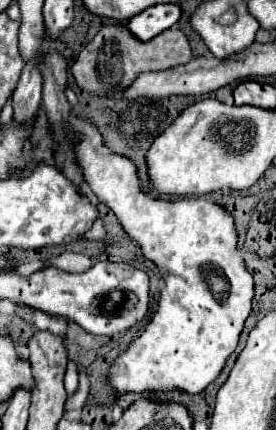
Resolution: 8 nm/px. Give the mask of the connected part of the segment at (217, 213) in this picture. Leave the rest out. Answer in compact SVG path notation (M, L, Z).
M73 114L69 128L75 132L75 138L77 138L75 154L77 154L77 160L79 160L81 168L83 168L85 182L87 182L89 188L97 194L99 202L107 204L107 206L115 212L115 216L119 218L119 222L121 222L121 226L125 228L125 232L141 246L145 258L149 258L149 260L153 260L153 262L157 264L157 268L161 270L161 274L163 274L163 278L165 278L165 288L161 290L161 298L159 298L157 312L151 316L151 322L147 324L147 328L143 330L143 334L127 348L127 352L123 352L123 354L113 362L113 366L111 366L111 370L109 370L109 382L111 382L111 386L117 388L119 394L123 394L123 392L145 392L145 390L157 390L157 392L159 392L159 390L173 390L173 388L181 388L181 390L185 390L185 392L189 392L189 394L199 394L199 392L203 392L203 390L219 376L219 372L223 370L227 358L229 358L231 352L237 348L237 344L239 344L239 334L241 334L243 324L245 324L245 320L247 320L247 316L249 316L249 312L251 312L253 276L247 272L245 262L243 262L243 256L241 256L241 252L239 252L239 248L237 248L237 232L235 232L235 226L233 226L233 216L231 216L225 208L221 208L221 206L217 206L217 204L213 204L213 202L209 202L209 200L203 200L203 198L199 198L199 200L197 200L197 198L179 198L179 200L169 202L169 200L159 200L159 198L155 198L151 192L149 192L149 194L147 194L147 192L141 192L135 164L131 164L131 160L127 160L125 156L117 156L115 152L111 152L111 150L103 144L101 134L99 134L89 122L85 122L85 120L81 120L77 114Z

